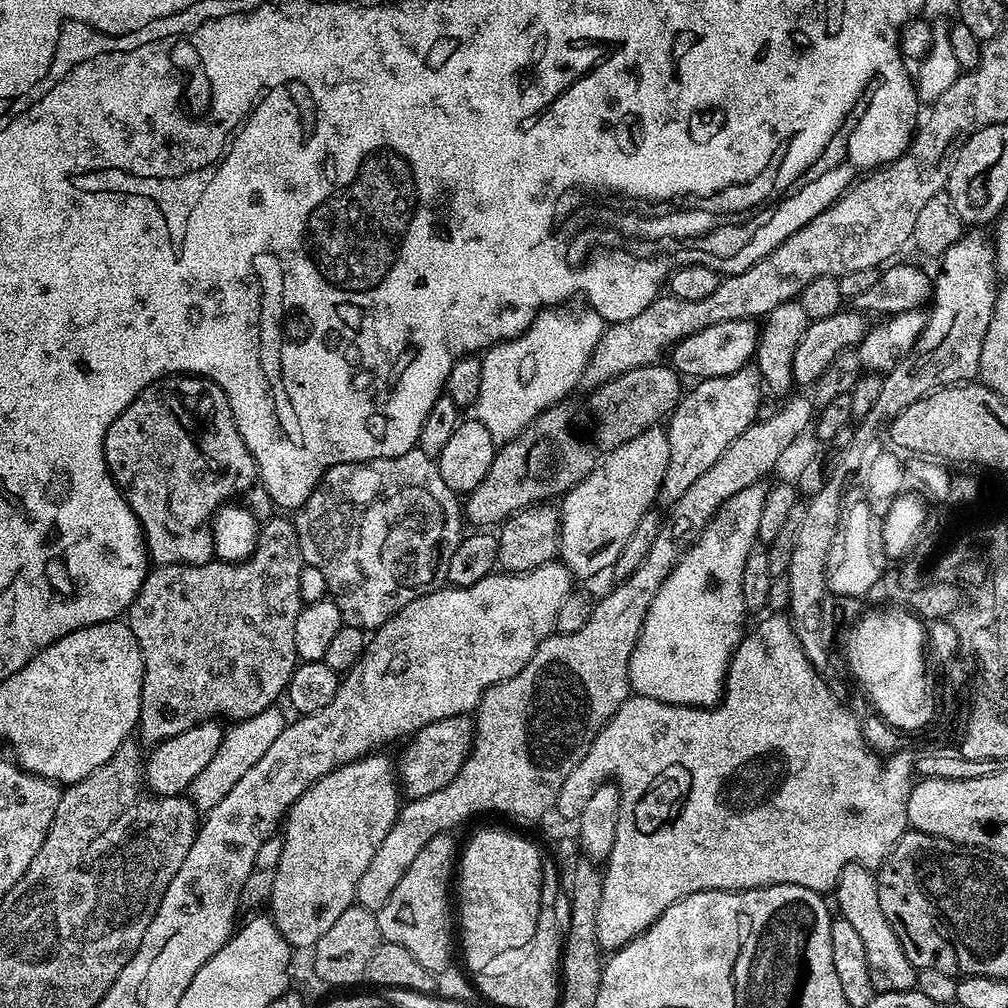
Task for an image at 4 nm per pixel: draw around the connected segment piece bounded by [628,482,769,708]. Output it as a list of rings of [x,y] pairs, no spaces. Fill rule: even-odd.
[[[764,482],[738,490],[734,498],[726,500],[720,507],[708,527],[701,532],[699,540],[672,566],[672,572],[664,579],[658,594],[654,594],[654,602],[650,602],[646,610],[640,637],[628,659],[628,682],[635,695],[694,708],[710,708],[719,704],[724,694],[728,663],[746,632],[742,574],[746,570],[746,558],[758,544],[758,521],[762,518],[762,506],[766,506],[768,490],[769,485]]]

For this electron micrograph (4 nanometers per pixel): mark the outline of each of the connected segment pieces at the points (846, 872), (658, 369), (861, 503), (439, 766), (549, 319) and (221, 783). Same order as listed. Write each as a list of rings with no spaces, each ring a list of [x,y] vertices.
[[[847,864],[840,871],[834,891],[838,896],[841,907],[840,916],[854,926],[866,949],[866,962],[870,965],[870,982],[876,987],[877,993],[882,992],[911,992],[916,986],[917,968],[906,958],[906,950],[902,950],[902,942],[898,942],[898,934],[894,934],[894,926],[886,922],[886,914],[882,914],[882,905],[878,903],[878,882],[876,872],[861,864]]]
[[[661,362],[635,368],[591,389],[587,393],[588,416],[592,419],[592,436],[601,448],[601,453],[612,452],[618,446],[630,442],[630,438],[638,438],[638,434],[646,429],[657,427],[680,403],[680,383],[680,373]]]
[[[864,498],[847,501],[840,529],[836,531],[836,540],[832,544],[832,552],[826,558],[826,578],[828,579],[828,591],[840,596],[864,596],[872,588],[872,583],[877,583],[878,576],[872,571],[876,568],[876,554],[881,551],[881,525],[874,519],[868,501]]]
[[[471,715],[451,716],[438,722],[430,722],[419,728],[407,741],[408,744],[398,756],[398,784],[403,795],[408,798],[434,794],[434,790],[442,790],[462,770],[468,753],[472,751],[474,720]]]
[[[553,306],[543,312],[537,314],[532,325],[528,327],[521,336],[516,336],[513,340],[503,340],[501,344],[494,344],[491,348],[483,353],[480,365],[482,366],[482,387],[478,390],[478,398],[474,405],[474,416],[482,422],[482,426],[486,426],[486,431],[489,432],[490,438],[494,438],[496,445],[505,444],[515,438],[519,432],[526,427],[530,422],[534,422],[534,418],[538,414],[545,412],[547,408],[553,408],[556,404],[561,403],[572,391],[575,390],[576,384],[581,383],[584,377],[586,366],[590,362],[590,358],[594,354],[594,350],[598,346],[598,342],[604,337],[606,321],[602,319],[593,308],[581,306],[581,308],[572,308],[573,306]]]
[[[276,706],[267,708],[262,710],[262,714],[235,721],[231,725],[232,728],[227,729],[218,754],[210,758],[206,770],[202,770],[202,774],[198,774],[198,778],[194,778],[192,783],[190,799],[197,809],[207,810],[222,802],[222,798],[226,798],[226,794],[234,790],[234,782],[238,782],[238,778],[242,778],[242,774],[246,774],[246,770],[250,770],[250,766],[254,766],[254,762],[258,762],[258,758],[266,754],[266,750],[270,750],[274,738],[282,734],[286,723],[286,717],[278,709]]]

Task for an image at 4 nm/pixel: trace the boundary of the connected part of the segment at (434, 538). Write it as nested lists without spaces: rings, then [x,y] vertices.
[[[418,446],[412,448],[406,454],[398,454],[394,458],[365,460],[362,464],[339,464],[334,466],[322,477],[320,485],[313,490],[310,498],[306,498],[306,502],[301,508],[295,509],[294,512],[294,523],[298,530],[298,550],[302,554],[305,564],[322,570],[322,578],[326,578],[328,596],[338,606],[344,624],[365,630],[381,628],[395,612],[402,610],[402,606],[422,598],[426,594],[436,592],[439,588],[448,584],[450,557],[454,554],[454,550],[458,550],[462,539],[460,520],[462,524],[462,504],[457,493],[452,492],[450,486],[446,486],[446,482],[442,482],[439,463],[433,457],[422,454],[422,450]]]

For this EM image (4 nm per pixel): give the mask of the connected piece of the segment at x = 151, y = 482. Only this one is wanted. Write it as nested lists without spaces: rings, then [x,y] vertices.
[[[173,374],[165,376],[162,380],[154,381],[149,388],[142,390],[142,394],[138,398],[134,398],[134,402],[130,402],[130,406],[126,406],[126,410],[122,410],[122,414],[110,426],[110,430],[106,430],[106,442],[104,443],[104,457],[108,463],[108,473],[112,476],[112,481],[116,487],[120,489],[122,495],[127,496],[128,505],[132,513],[138,518],[140,529],[144,531],[144,543],[147,547],[151,563],[156,566],[166,564],[207,564],[213,559],[213,543],[212,543],[212,526],[214,515],[221,505],[226,505],[233,498],[240,498],[243,492],[248,492],[252,487],[256,487],[249,494],[246,500],[247,507],[256,514],[262,512],[271,513],[274,505],[272,499],[268,497],[268,491],[258,484],[258,473],[256,463],[250,454],[250,450],[246,446],[246,442],[242,438],[242,434],[238,430],[238,426],[232,417],[230,410],[230,402],[226,398],[226,394],[218,387],[213,380],[206,380],[202,376],[195,374]]]

